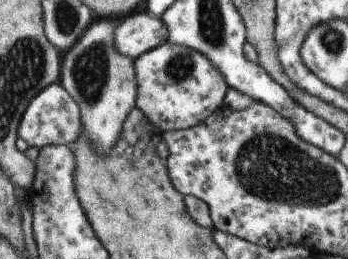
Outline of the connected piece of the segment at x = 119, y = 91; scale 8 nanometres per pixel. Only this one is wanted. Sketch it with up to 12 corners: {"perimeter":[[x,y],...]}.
{"perimeter":[[96,17],[62,53],[59,82],[99,154],[137,98],[121,19]]}

